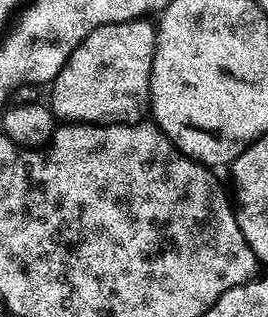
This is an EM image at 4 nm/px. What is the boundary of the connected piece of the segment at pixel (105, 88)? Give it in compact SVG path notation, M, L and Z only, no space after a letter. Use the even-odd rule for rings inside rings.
M141 18L98 26L98 30L86 34L50 85L52 113L61 121L78 124L141 123L150 112L150 74L156 49L156 30L157 25L151 19Z

